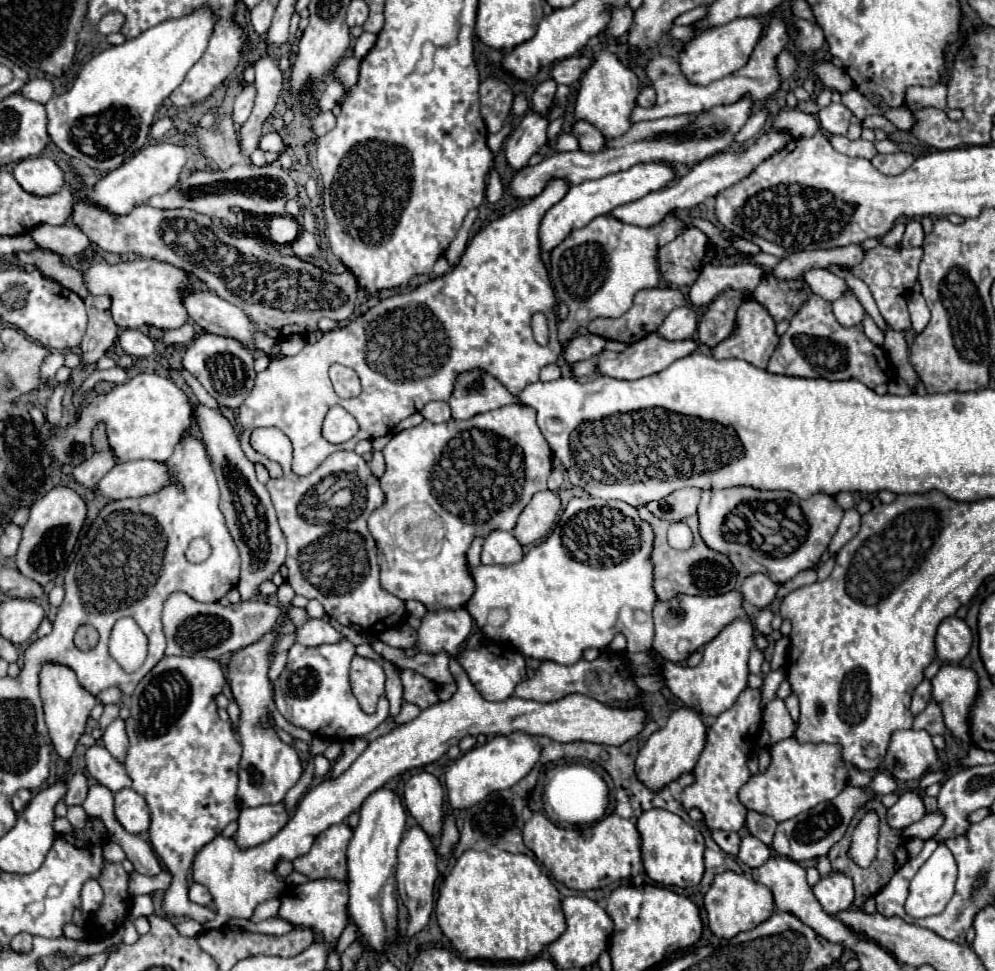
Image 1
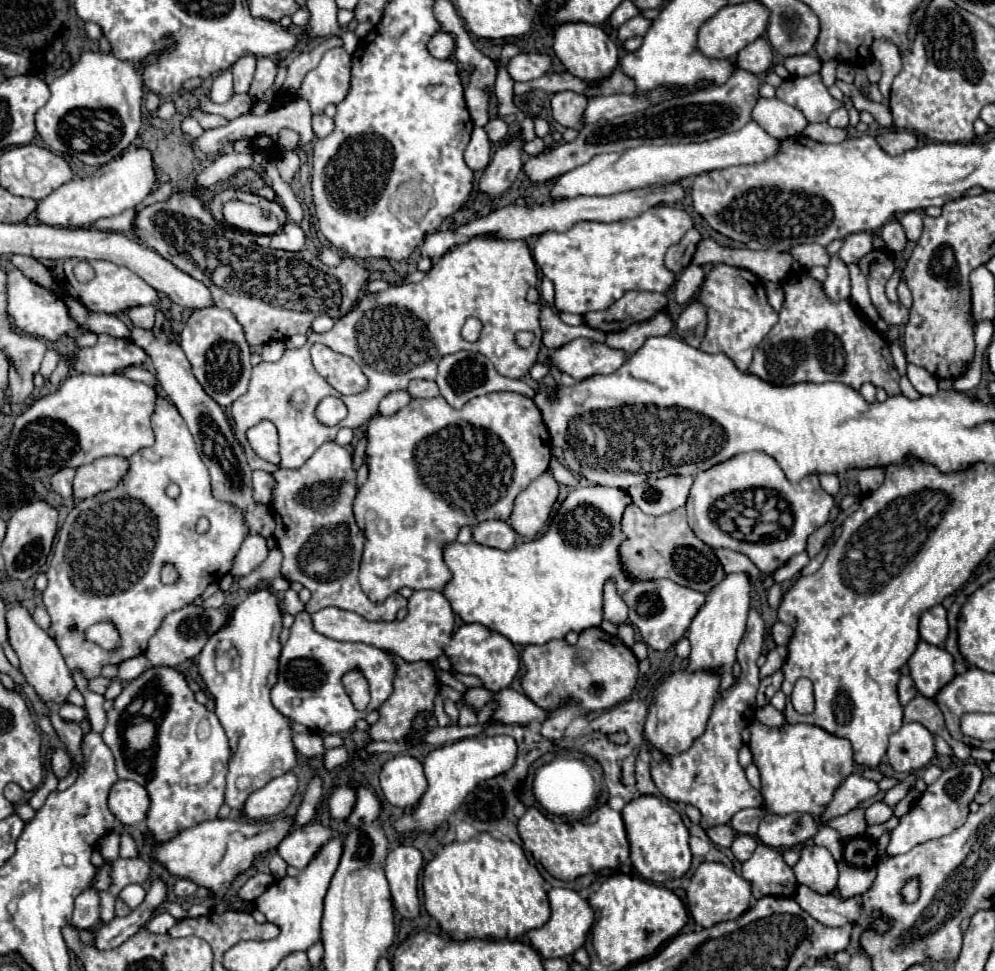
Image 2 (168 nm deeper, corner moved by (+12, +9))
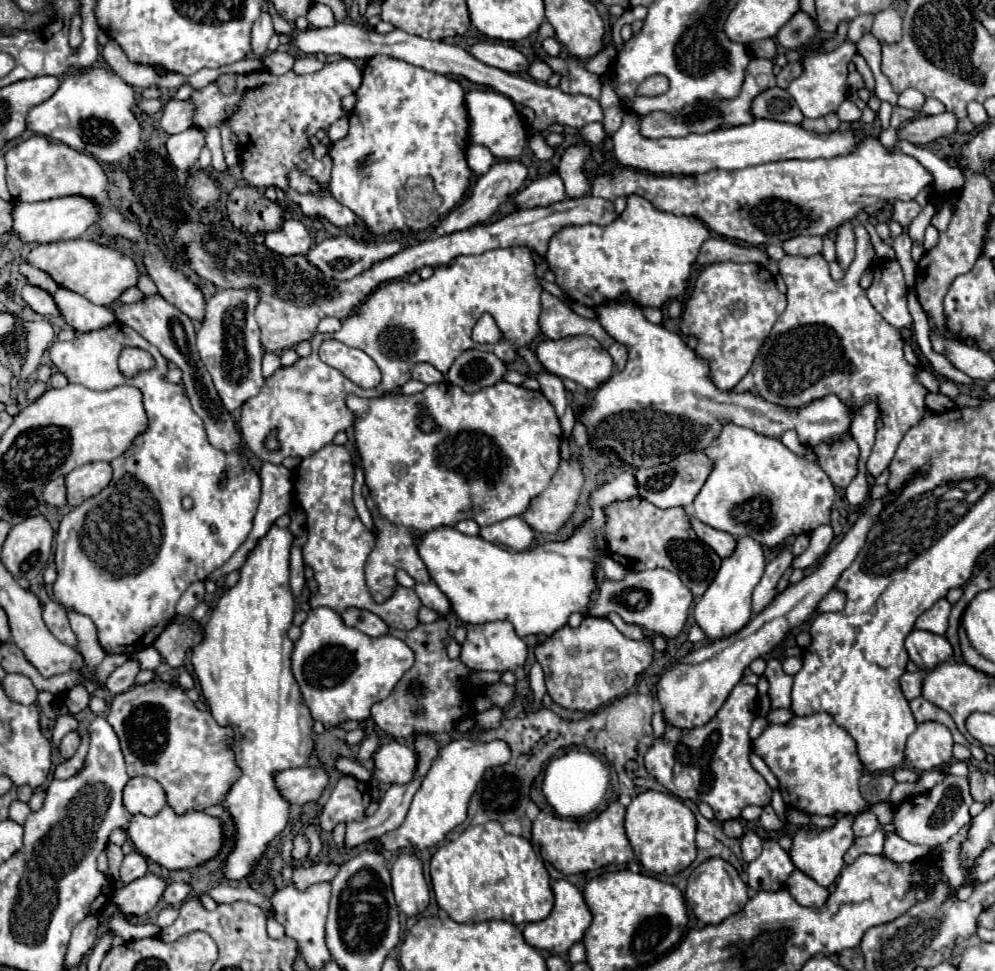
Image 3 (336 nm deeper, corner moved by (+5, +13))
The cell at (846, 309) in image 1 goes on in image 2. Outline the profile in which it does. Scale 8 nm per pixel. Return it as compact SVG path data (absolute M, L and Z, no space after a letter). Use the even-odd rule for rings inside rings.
M834 254L828 264L828 278L824 282L824 290L832 300L846 300L850 298L850 278L848 266Z

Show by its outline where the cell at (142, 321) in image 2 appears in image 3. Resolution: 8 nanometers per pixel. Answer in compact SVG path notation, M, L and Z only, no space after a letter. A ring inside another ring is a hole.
M129 288L129 290L125 290L121 294L119 302L123 302L123 304L135 304L135 302L141 302L143 298L145 298L145 294L139 288Z

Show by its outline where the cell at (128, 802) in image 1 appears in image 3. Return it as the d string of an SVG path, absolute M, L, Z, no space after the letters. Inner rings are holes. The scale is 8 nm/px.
M135 776L123 790L123 806L131 814L155 816L165 806L165 792L157 780L147 776Z

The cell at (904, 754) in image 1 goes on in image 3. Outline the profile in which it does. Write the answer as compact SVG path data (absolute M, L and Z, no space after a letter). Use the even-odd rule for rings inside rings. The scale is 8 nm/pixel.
M923 722L907 738L905 762L917 772L943 768L953 758L951 748L953 748L953 738L943 724Z

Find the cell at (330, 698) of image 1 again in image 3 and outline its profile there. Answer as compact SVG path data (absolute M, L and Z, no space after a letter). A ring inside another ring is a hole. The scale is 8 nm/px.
M311 608L301 626L301 638L295 642L291 660L293 676L313 720L319 720L325 728L335 728L349 720L367 720L371 706L393 692L401 676L413 666L415 656L399 638L371 638L345 626L341 616L331 608Z

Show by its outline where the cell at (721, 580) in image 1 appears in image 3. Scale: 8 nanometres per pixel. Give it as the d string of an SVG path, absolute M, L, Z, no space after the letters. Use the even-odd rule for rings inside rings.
M641 498L617 502L607 508L605 540L609 556L617 560L625 570L631 572L637 572L641 568L671 570L693 592L695 598L705 594L721 566L721 558L713 552L713 548L709 548L703 540L697 538L689 522L689 516L683 508L661 510Z

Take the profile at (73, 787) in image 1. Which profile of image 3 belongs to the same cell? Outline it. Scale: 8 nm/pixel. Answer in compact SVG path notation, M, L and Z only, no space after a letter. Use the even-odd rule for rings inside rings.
M69 732L69 734L61 740L59 752L61 752L61 756L63 756L65 760L69 760L69 758L73 758L73 754L77 752L77 748L79 748L79 734L77 734L77 732Z

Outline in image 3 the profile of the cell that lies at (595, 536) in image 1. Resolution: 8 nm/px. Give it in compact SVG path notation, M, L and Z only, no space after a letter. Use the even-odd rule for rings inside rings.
M623 472L613 480L599 484L589 494L589 516L563 542L545 542L533 550L511 552L481 536L467 536L455 528L443 526L427 532L419 540L419 556L431 572L433 582L449 598L453 612L465 624L481 624L489 620L509 620L517 636L545 634L551 636L573 612L589 614L591 596L595 592L597 556L607 556L605 544L605 510L613 502L635 498L637 482L631 472Z

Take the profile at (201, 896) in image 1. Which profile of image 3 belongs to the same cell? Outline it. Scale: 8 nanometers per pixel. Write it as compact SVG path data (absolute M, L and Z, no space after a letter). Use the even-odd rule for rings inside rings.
M171 882L165 892L163 892L163 898L167 904L179 908L191 894L191 886L187 882Z

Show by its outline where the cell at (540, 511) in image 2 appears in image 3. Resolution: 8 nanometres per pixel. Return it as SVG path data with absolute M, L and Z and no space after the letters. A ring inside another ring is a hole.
M561 460L551 484L531 500L523 520L535 532L557 532L575 510L581 486L581 466L575 460Z

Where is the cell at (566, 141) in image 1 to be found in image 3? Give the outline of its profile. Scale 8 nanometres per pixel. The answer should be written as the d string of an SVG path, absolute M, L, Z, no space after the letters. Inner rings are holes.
M597 122L597 124L587 124L585 128L581 128L581 138L585 144L601 144L603 138L605 138L605 132L603 132L603 126Z

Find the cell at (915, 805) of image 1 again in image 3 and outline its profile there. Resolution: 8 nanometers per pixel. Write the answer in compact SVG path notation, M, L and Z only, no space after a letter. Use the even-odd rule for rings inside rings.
M863 812L853 824L853 832L855 832L857 838L859 836L869 836L877 828L879 828L879 820L877 820L877 816L873 812Z

